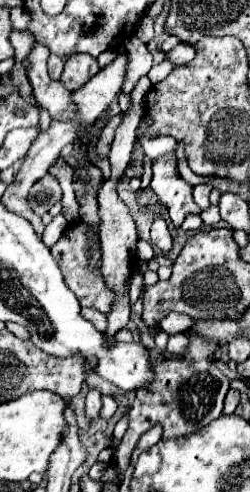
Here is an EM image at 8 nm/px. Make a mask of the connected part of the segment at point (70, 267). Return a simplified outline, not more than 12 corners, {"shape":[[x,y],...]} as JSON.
{"shape":[[69,224],[51,248],[75,292],[82,316],[97,330],[113,308],[99,268],[89,266],[89,234]]}

